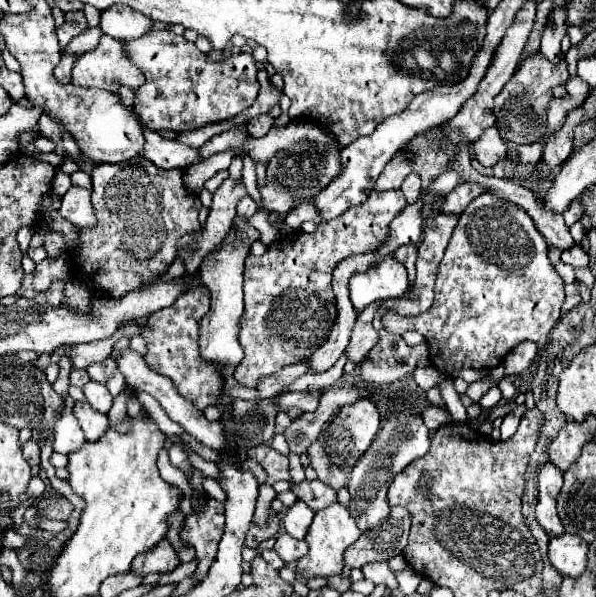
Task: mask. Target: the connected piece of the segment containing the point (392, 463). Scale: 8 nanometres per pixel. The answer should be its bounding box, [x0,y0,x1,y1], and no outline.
[348,391,430,531]

